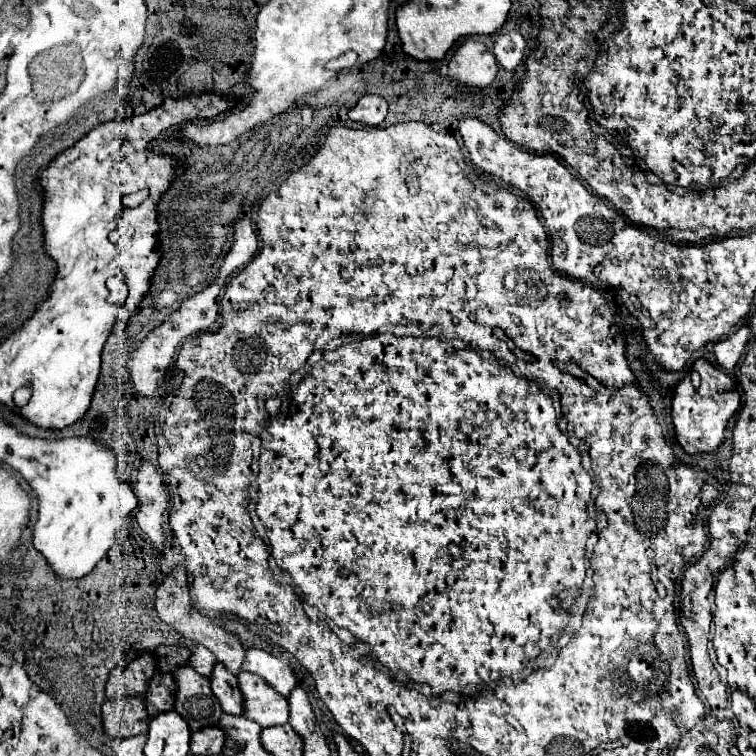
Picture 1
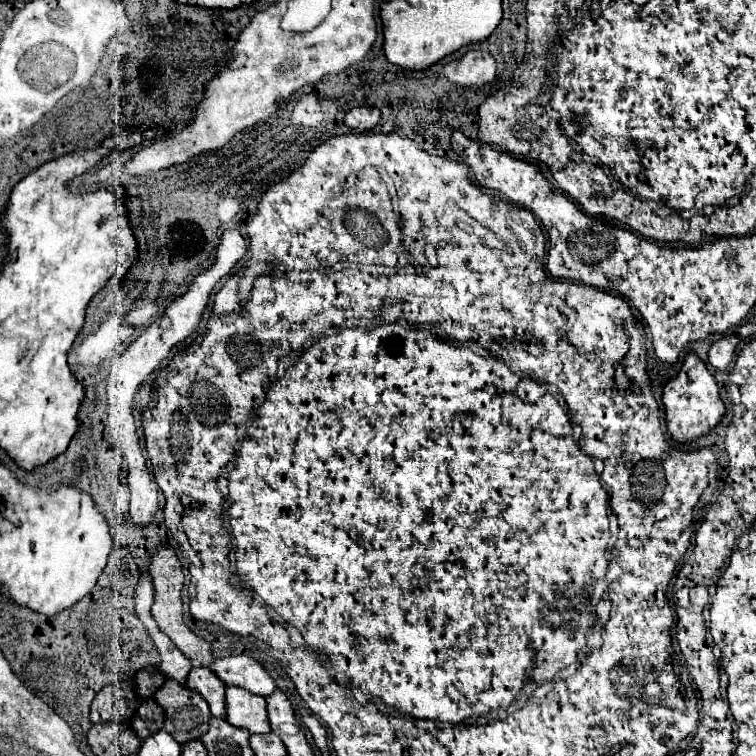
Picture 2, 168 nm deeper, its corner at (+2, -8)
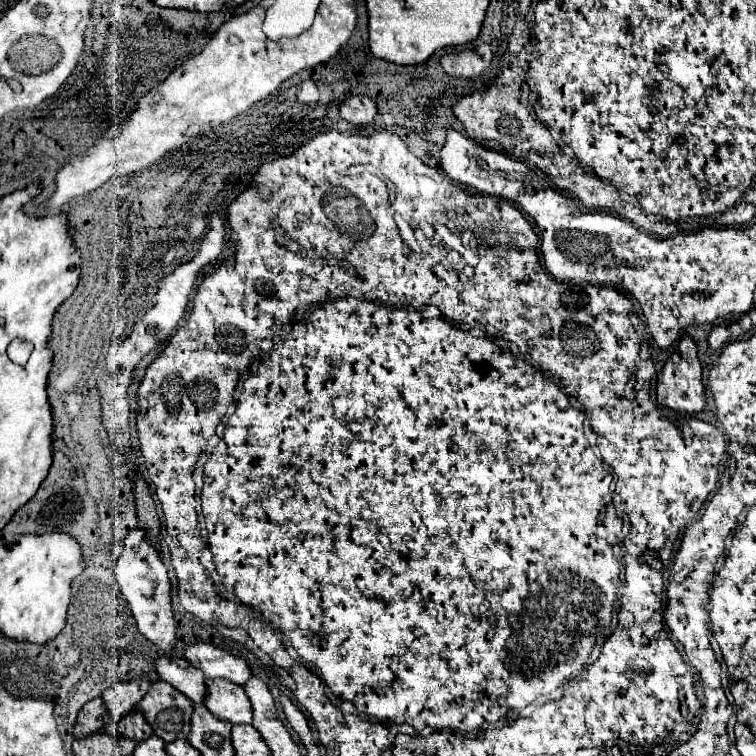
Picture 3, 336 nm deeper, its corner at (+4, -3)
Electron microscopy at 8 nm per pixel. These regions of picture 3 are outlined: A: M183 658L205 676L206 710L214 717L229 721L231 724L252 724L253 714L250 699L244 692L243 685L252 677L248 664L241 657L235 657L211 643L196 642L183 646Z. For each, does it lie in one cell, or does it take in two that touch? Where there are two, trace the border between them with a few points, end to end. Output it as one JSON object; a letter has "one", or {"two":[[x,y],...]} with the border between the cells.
{"A":{"two":[[205,678],[215,679],[219,677],[231,680],[242,686]]}}

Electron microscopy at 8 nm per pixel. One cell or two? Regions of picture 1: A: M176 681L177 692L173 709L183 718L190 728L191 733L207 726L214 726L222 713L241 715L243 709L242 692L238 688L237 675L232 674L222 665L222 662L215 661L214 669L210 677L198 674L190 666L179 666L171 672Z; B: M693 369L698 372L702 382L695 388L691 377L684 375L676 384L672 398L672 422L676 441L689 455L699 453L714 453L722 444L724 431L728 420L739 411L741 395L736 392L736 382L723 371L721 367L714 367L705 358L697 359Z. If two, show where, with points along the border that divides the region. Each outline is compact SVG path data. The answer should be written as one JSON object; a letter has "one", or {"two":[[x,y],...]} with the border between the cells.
{"A":{"two":[[209,677],[209,688],[223,712]]},"B":"one"}

